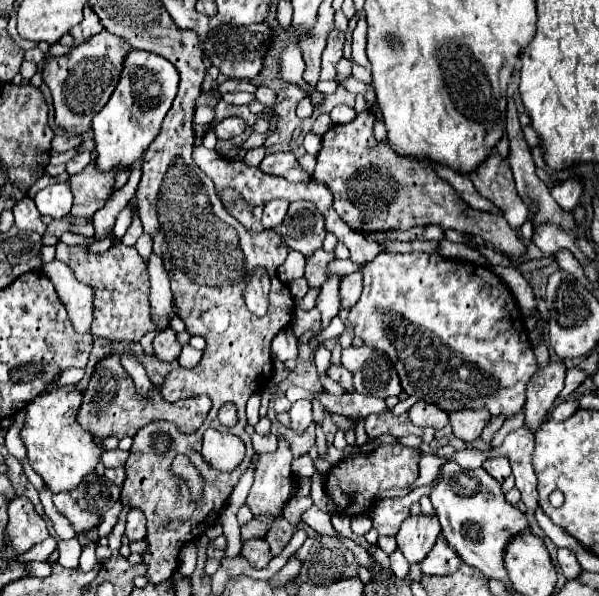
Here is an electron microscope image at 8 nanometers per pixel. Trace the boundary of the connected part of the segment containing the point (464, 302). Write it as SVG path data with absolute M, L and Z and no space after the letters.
M389 251L379 253L379 257L365 263L361 271L363 271L363 293L361 293L359 301L347 311L347 319L353 325L353 333L357 337L361 337L367 347L383 349L389 355L389 359L393 361L393 365L399 373L403 391L407 395L413 395L427 403L433 403L447 413L459 411L459 409L487 409L491 413L491 417L499 417L499 415L513 417L523 409L525 387L527 387L529 379L533 377L533 373L537 373L539 365L533 355L533 345L529 341L529 333L523 325L523 313L521 313L515 297L511 295L511 291L507 289L507 285L503 283L503 279L499 275L495 275L487 265L475 265L475 263L461 261L461 259L451 261L437 253L389 253Z

